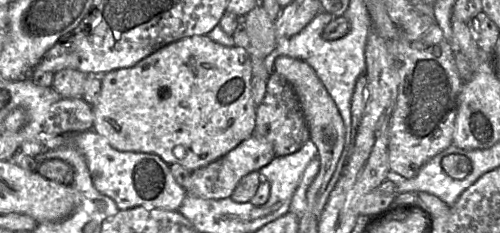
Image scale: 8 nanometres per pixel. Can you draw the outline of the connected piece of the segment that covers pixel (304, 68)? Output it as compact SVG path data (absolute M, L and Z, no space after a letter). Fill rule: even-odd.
M279 56L274 61L273 70L283 76L292 86L307 122L309 139L313 141L318 150L319 170L306 193L307 202L310 207L312 207L316 199L318 199L327 188L343 153L345 147L344 122L334 100L322 84L314 69L305 61L288 56Z

